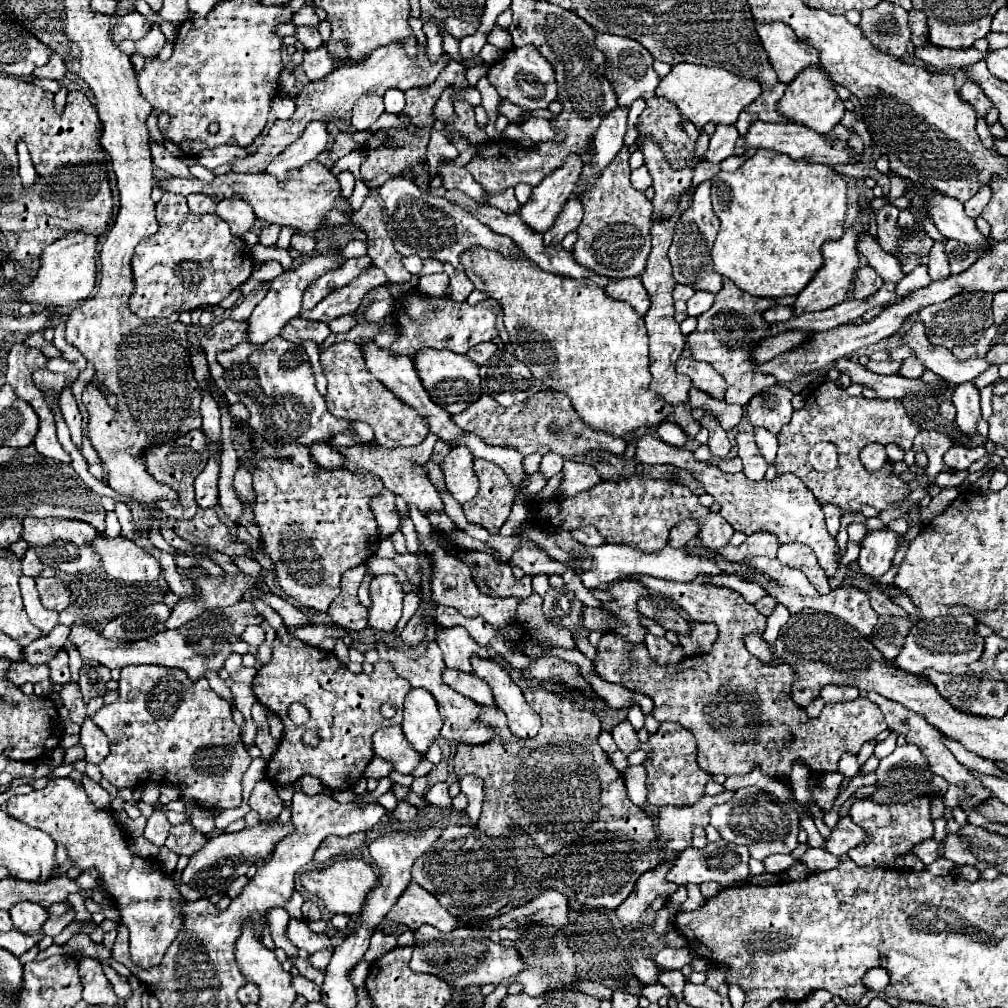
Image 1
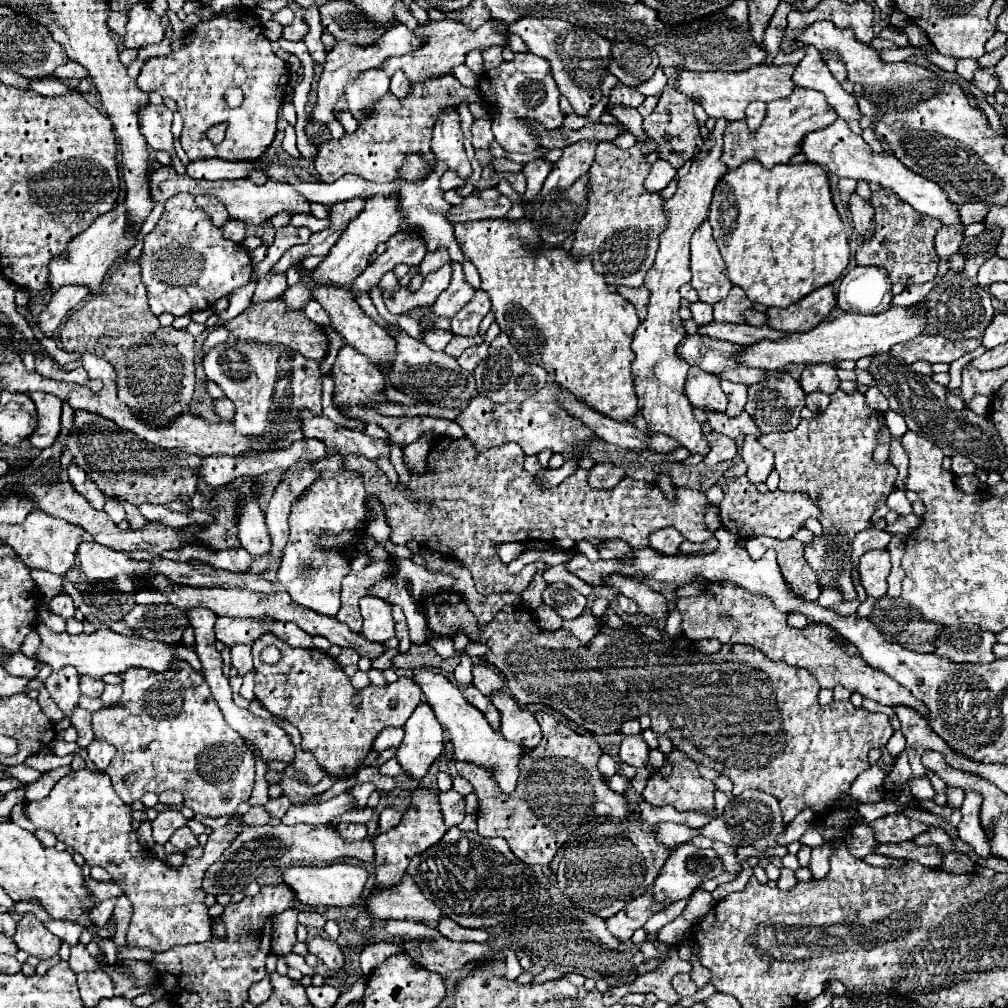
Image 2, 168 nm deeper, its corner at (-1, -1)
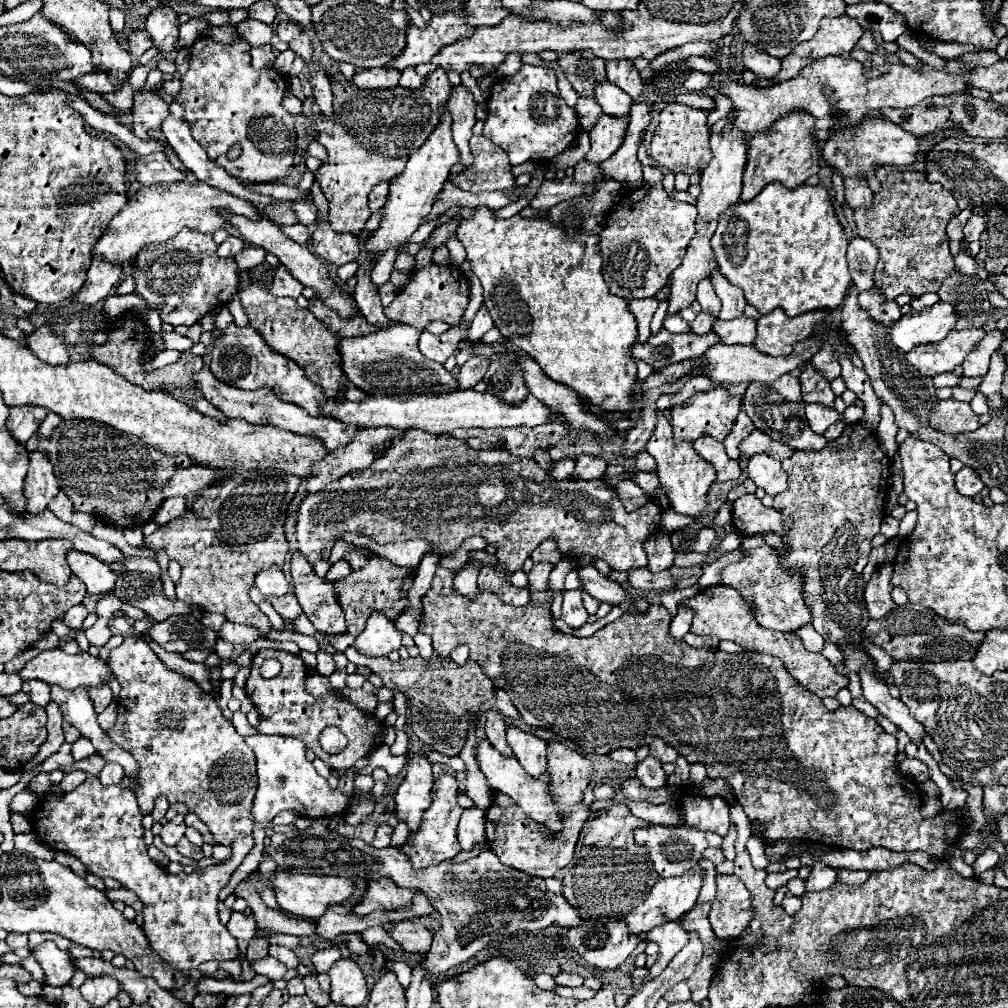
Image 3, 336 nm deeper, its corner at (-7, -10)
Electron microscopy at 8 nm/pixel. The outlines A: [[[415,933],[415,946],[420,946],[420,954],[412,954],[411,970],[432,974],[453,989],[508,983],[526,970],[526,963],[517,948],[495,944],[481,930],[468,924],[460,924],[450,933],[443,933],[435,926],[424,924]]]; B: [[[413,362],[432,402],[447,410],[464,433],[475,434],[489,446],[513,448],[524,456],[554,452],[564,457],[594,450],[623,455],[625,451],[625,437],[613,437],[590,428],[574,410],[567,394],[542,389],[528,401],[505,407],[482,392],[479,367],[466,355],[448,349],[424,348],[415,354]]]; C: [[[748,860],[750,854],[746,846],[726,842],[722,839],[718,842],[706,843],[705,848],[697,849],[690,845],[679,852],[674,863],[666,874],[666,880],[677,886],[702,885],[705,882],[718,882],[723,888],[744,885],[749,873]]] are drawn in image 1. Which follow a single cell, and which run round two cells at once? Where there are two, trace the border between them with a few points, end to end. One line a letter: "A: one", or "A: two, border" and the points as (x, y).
A: one
B: two, border (482, 392), (472, 403), (452, 416)
C: one

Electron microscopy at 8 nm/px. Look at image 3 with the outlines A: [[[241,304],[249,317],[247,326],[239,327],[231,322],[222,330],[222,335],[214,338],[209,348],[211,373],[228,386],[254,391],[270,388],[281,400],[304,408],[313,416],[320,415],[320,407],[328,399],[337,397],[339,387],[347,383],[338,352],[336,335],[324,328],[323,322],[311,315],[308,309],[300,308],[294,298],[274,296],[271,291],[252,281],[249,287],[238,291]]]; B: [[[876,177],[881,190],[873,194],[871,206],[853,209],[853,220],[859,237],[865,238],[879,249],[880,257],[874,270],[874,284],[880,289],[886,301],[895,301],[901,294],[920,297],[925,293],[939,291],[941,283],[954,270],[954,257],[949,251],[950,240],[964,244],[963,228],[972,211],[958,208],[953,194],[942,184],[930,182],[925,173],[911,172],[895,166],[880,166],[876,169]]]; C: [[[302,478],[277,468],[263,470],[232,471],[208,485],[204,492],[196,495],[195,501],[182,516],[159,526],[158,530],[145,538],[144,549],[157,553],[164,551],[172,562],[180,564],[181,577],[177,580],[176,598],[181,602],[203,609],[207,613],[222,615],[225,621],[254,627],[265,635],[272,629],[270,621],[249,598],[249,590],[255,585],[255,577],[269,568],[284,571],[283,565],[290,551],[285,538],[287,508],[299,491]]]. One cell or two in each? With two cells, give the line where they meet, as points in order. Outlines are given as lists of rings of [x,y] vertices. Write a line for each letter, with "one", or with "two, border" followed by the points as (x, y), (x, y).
A: two, border (248, 325), (252, 325), (276, 351), (295, 363), (328, 398)
B: two, border (960, 210), (947, 222), (945, 231), (950, 239)
C: one

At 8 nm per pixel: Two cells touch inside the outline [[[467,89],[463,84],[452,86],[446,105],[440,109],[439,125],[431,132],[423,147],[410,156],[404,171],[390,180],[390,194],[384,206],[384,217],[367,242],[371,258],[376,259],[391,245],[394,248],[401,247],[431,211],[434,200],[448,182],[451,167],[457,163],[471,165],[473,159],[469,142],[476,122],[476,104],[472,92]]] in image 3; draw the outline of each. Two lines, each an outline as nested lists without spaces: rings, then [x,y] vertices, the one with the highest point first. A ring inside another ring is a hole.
[[[463,84],[452,86],[445,107],[452,119],[452,135],[460,152],[460,163],[469,166],[473,161],[469,142],[476,122],[476,104],[472,92],[467,89]]]
[[[448,108],[440,109],[439,125],[431,132],[423,147],[407,161],[406,168],[391,181],[390,194],[384,206],[384,217],[379,228],[367,242],[371,258],[376,259],[387,247],[399,248],[419,228],[431,211],[434,200],[448,182],[453,165],[460,163],[460,152],[453,140],[452,119]]]

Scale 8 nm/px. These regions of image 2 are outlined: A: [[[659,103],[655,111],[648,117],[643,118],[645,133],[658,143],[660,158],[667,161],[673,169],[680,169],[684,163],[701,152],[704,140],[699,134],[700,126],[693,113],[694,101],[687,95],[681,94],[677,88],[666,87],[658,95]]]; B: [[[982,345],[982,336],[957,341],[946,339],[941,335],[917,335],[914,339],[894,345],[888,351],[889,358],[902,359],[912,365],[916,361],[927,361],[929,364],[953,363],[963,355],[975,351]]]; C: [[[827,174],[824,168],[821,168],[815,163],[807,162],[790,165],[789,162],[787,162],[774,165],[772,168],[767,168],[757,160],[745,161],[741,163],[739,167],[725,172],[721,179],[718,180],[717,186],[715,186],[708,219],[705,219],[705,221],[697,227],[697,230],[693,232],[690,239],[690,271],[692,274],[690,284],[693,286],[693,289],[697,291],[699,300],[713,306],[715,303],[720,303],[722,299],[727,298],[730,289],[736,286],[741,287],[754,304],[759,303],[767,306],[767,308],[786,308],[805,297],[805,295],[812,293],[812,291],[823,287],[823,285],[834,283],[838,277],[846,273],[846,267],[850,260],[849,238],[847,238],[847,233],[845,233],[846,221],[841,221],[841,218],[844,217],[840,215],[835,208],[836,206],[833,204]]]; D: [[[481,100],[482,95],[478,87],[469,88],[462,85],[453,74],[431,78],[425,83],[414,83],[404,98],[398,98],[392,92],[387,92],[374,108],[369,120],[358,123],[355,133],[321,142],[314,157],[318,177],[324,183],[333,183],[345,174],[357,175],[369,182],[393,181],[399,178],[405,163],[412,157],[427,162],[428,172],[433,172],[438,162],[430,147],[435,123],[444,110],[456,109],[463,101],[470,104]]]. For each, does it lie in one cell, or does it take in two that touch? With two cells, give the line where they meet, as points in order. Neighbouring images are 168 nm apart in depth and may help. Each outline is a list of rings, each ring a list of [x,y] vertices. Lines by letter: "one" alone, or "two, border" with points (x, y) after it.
A: one
B: one
C: two, border (708, 219), (712, 226), (714, 243), (724, 266), (723, 271), (733, 285)
D: one

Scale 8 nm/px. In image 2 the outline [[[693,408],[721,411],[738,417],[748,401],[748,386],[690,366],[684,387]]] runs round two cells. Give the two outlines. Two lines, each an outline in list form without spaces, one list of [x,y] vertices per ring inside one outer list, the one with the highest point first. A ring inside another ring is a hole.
[[[690,366],[684,392],[693,408],[721,412],[727,410],[727,395],[722,391],[718,374]]]
[[[720,378],[720,384],[728,400],[727,410],[724,413],[738,417],[748,401],[748,386],[743,383],[732,383],[732,380],[723,378]]]

